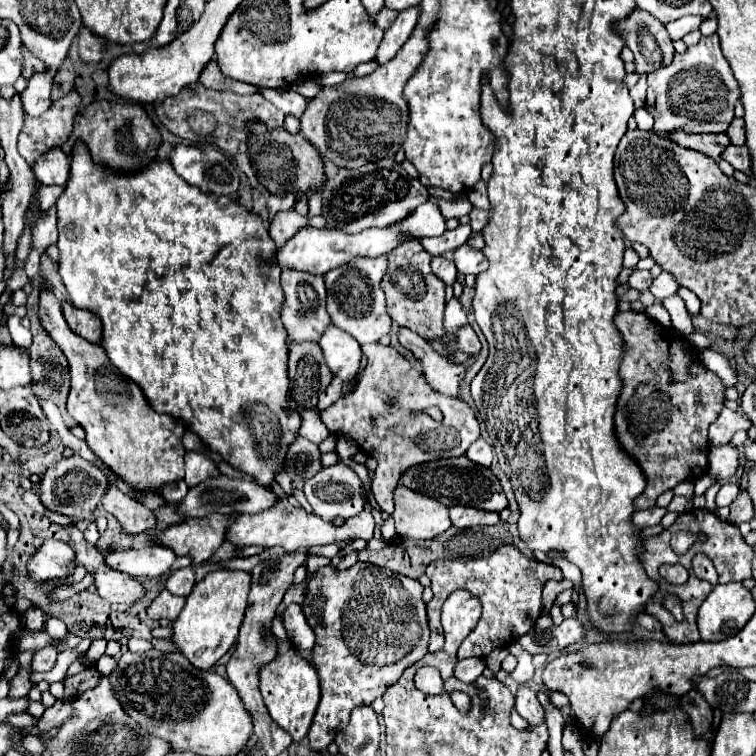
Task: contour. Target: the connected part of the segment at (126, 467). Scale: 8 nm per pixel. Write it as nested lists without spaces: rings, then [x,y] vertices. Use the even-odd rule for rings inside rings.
[[[51,289],[41,291],[39,303],[41,325],[51,333],[53,341],[63,349],[71,367],[71,391],[67,399],[69,415],[85,429],[91,451],[129,487],[137,491],[157,491],[185,477],[185,447],[183,433],[187,425],[165,413],[157,413],[141,387],[111,365],[107,353],[83,337],[75,335],[63,313],[61,303]]]

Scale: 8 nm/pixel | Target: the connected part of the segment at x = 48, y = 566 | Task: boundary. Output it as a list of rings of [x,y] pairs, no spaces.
[[[47,539],[29,561],[27,569],[35,581],[69,577],[75,571],[75,551],[69,543]]]

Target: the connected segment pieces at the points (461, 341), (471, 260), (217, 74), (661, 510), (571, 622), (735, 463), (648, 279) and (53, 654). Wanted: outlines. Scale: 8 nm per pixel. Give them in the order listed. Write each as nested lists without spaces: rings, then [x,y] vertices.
[[[465,325],[461,329],[461,337],[457,339],[457,349],[459,351],[465,351],[469,355],[477,355],[481,351],[481,343],[479,343],[475,331],[471,329],[471,325]]]
[[[461,245],[455,249],[453,263],[461,275],[479,275],[489,267],[489,261],[483,251],[473,249],[469,245]]]
[[[211,61],[211,65],[207,65],[207,69],[201,73],[201,79],[199,79],[203,85],[211,87],[211,89],[219,89],[219,91],[233,91],[237,95],[255,95],[259,89],[255,85],[249,85],[249,83],[241,83],[241,81],[235,81],[235,79],[229,79],[225,77],[221,71],[219,71],[219,65],[215,61]]]
[[[651,507],[647,511],[637,511],[633,515],[633,523],[639,525],[639,527],[651,527],[651,525],[661,523],[661,519],[663,519],[665,513],[667,513],[665,507]]]
[[[565,619],[561,625],[553,625],[551,631],[555,631],[557,635],[557,649],[551,651],[551,653],[557,653],[557,651],[563,651],[567,649],[569,645],[577,643],[579,639],[583,639],[583,627],[577,619]]]
[[[731,443],[719,445],[719,447],[711,447],[707,459],[709,459],[707,473],[711,477],[715,477],[717,481],[731,479],[735,475],[737,467],[739,467],[739,451]]]
[[[635,271],[629,277],[629,283],[631,283],[633,289],[647,289],[647,287],[651,287],[651,283],[653,283],[651,271]]]
[[[45,647],[33,655],[33,671],[51,671],[57,661],[57,649]]]

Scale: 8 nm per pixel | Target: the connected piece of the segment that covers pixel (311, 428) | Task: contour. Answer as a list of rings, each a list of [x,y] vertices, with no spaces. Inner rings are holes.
[[[311,409],[307,413],[301,413],[301,427],[297,429],[297,435],[313,441],[313,443],[321,443],[323,439],[329,437],[329,431],[325,429],[325,425],[321,423],[317,409]]]

